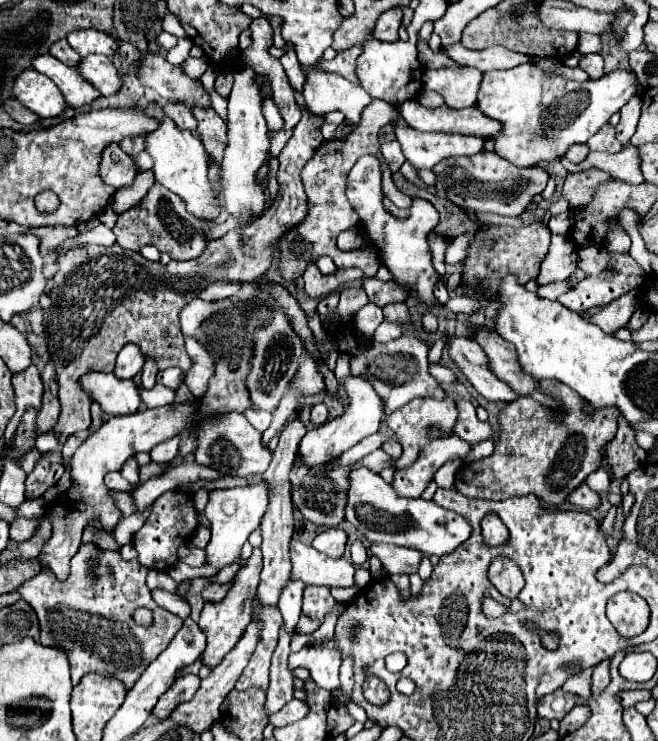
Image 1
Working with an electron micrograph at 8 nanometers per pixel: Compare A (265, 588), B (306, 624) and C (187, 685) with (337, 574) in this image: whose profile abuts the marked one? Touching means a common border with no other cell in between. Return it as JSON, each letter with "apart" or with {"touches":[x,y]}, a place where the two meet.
{"A":{"touches":[289,557]},"B":"apart","C":"apart"}

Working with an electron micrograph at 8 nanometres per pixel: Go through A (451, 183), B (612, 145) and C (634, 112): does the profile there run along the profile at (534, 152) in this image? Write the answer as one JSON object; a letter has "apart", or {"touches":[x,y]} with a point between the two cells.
{"A":{"touches":[514,163]},"B":{"touches":[596,133]},"C":{"touches":[626,102]}}

